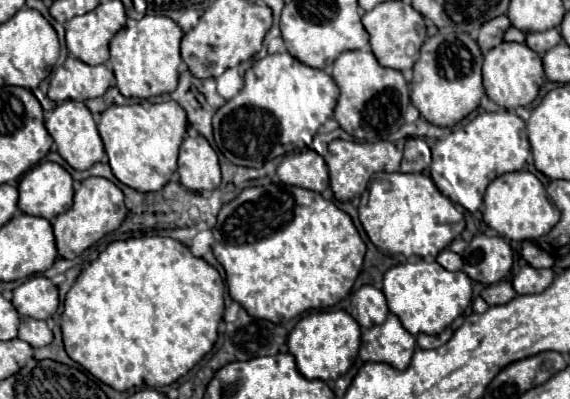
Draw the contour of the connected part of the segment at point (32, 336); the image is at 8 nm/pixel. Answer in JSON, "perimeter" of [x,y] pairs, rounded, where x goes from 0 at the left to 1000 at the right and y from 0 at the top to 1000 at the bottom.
{"perimeter":[[[37,797],[33,847],[51,857],[58,872],[82,867],[82,862],[93,857],[93,837],[89,837],[82,807],[79,802],[61,802],[61,797]]]}

